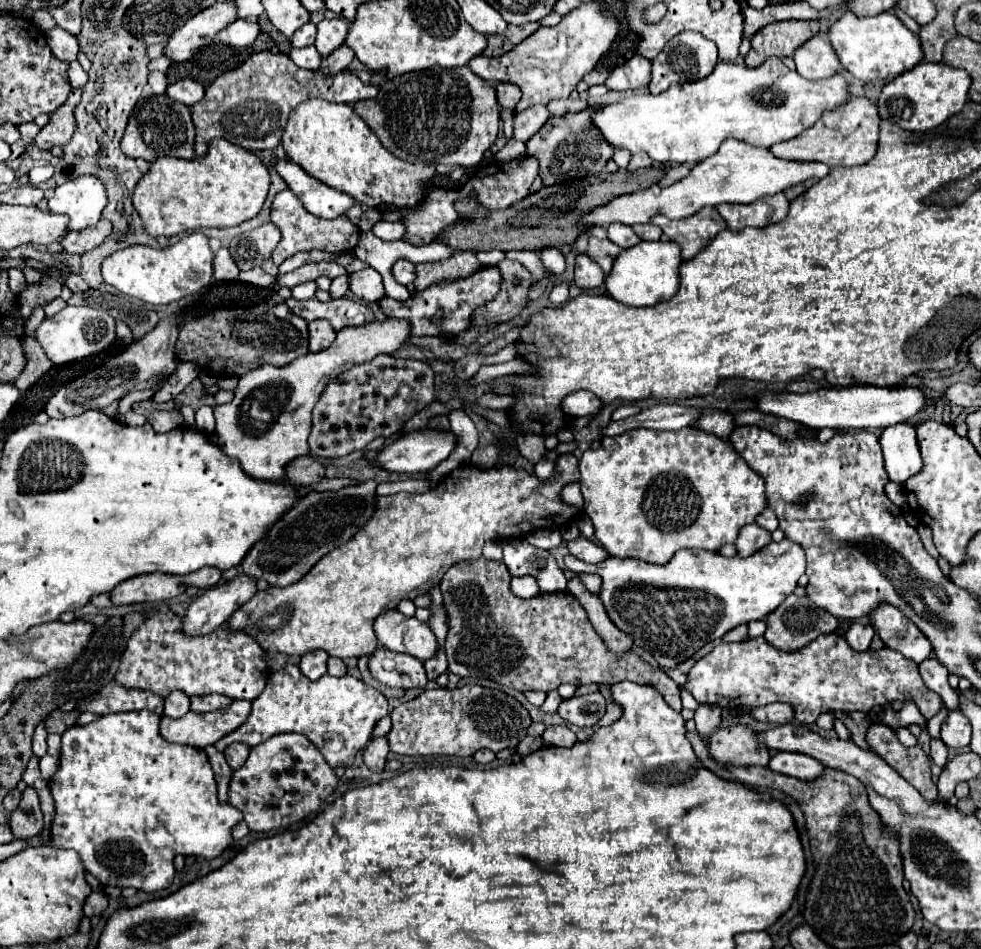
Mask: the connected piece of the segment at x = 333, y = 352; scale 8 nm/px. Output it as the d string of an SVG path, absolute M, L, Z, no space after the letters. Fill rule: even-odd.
M375 319L359 327L343 327L337 331L337 339L331 347L319 353L307 353L283 367L263 363L261 367L241 375L235 387L235 399L227 405L215 407L217 445L227 457L239 459L241 469L249 477L271 483L287 481L285 467L293 459L309 455L307 437L311 431L311 411L329 379L377 355L393 355L409 337L411 323L407 319Z

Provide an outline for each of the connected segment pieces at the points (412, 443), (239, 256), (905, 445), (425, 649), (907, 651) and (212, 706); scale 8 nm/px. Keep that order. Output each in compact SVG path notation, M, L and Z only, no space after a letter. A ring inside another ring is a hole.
M407 431L393 443L381 449L377 459L369 461L373 467L389 473L419 473L431 471L449 457L455 447L455 435L449 431Z
M267 223L259 229L235 237L229 245L229 253L237 263L237 267L241 271L247 271L263 265L263 261L271 257L279 239L281 239L279 229L273 223Z
M897 423L883 429L879 437L883 449L885 471L889 481L905 485L905 481L923 469L921 453L915 439L915 427L909 423Z
M387 609L375 619L375 635L381 647L403 651L427 661L435 655L437 641L431 627L417 617L405 617L399 609Z
M883 603L879 611L871 613L871 619L881 641L891 649L901 651L907 659L919 663L933 655L929 639L897 607Z
M203 695L203 697L191 697L191 711L205 713L205 711L217 711L223 707L229 707L231 699L225 695Z

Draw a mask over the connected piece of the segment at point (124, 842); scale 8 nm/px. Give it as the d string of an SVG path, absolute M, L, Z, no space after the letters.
M127 711L127 713L111 713L103 715L97 721L89 725L73 725L61 735L61 757L59 757L59 769L57 773L49 779L49 789L55 801L55 817L51 825L51 845L59 849L73 849L81 855L85 869L97 877L103 885L115 885L115 887L135 887L147 893L161 891L171 885L173 881L173 857L175 855L195 855L195 857L205 857L213 859L219 857L231 843L231 829L243 821L243 813L237 807L231 807L229 803L221 803L217 797L217 783L215 783L215 773L207 761L207 755L203 749L197 747L187 747L187 745L177 745L169 743L159 735L159 715L153 711Z

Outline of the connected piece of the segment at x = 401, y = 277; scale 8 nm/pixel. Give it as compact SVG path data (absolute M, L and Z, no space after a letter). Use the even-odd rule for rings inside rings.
M401 259L401 261L395 263L395 267L393 267L393 275L395 275L395 279L397 279L401 285L409 285L409 283L415 281L415 265Z

